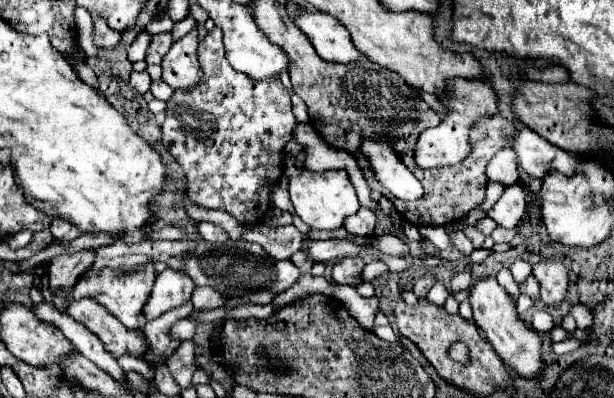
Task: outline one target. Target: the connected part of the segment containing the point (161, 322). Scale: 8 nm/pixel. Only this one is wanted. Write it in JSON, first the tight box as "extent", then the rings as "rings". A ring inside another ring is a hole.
{"extent":[143,302,193,364],"rings":[[[187,302],[185,306],[179,306],[179,308],[173,308],[169,312],[165,312],[163,316],[159,316],[157,320],[151,320],[145,324],[143,332],[151,344],[149,352],[145,354],[147,362],[149,364],[159,364],[159,362],[167,362],[169,356],[179,348],[181,340],[173,340],[171,338],[171,326],[181,320],[181,318],[187,318],[189,314],[193,312],[191,308],[191,302]]]}

